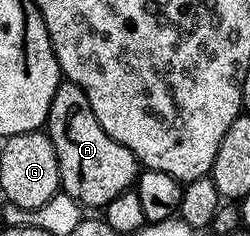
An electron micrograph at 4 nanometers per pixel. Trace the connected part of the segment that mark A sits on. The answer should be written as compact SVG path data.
M62 82L58 86L48 111L46 131L56 148L63 191L77 204L89 204L100 210L135 185L138 179L135 154L102 130L86 94L77 84Z

